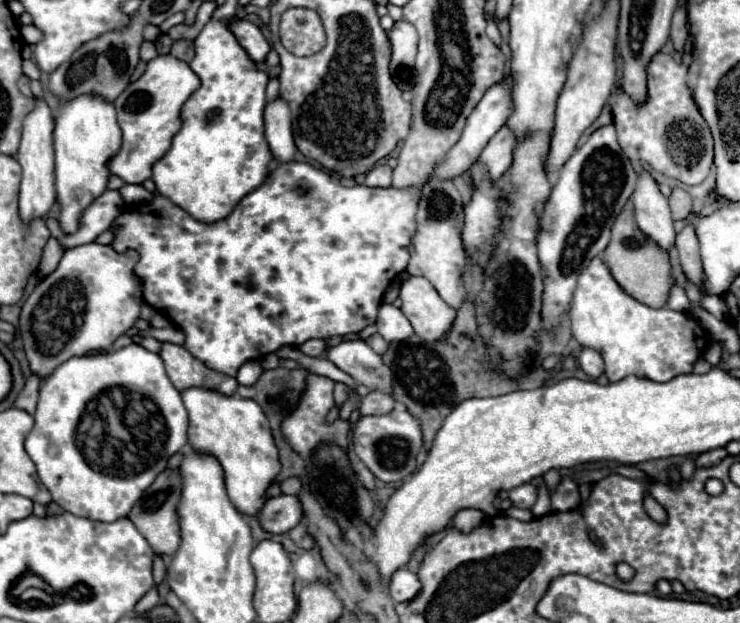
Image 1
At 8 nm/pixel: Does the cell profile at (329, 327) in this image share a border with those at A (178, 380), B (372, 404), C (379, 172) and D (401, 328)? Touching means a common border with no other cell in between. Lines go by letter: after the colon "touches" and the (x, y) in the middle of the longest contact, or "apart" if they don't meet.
A: touches (206, 364)
B: apart
C: touches (375, 186)
D: touches (377, 312)

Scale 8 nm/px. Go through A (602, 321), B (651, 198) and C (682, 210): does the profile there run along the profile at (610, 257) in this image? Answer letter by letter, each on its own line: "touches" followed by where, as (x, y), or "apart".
A: touches (624, 289)
B: touches (644, 232)
C: apart

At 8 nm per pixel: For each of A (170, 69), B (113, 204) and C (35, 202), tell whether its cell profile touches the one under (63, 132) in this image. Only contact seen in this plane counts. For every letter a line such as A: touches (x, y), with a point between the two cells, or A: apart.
A: touches (121, 139)
B: touches (80, 217)
C: touches (53, 160)

